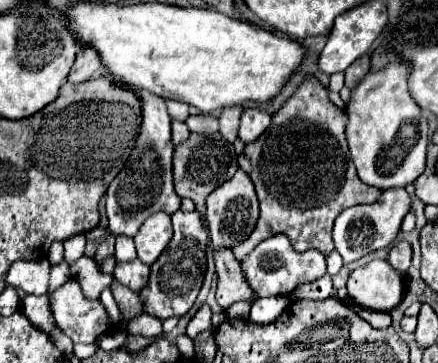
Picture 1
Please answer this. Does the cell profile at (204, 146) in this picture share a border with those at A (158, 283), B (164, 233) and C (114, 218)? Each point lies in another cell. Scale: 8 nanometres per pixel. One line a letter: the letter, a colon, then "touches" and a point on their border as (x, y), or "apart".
A: touches (199, 213)
B: apart
C: touches (172, 174)

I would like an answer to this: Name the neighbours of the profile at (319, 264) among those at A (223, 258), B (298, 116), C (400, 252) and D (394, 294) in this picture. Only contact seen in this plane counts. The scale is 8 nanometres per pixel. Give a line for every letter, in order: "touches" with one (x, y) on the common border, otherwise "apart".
A: touches (247, 280)
B: touches (290, 243)
C: apart
D: apart

